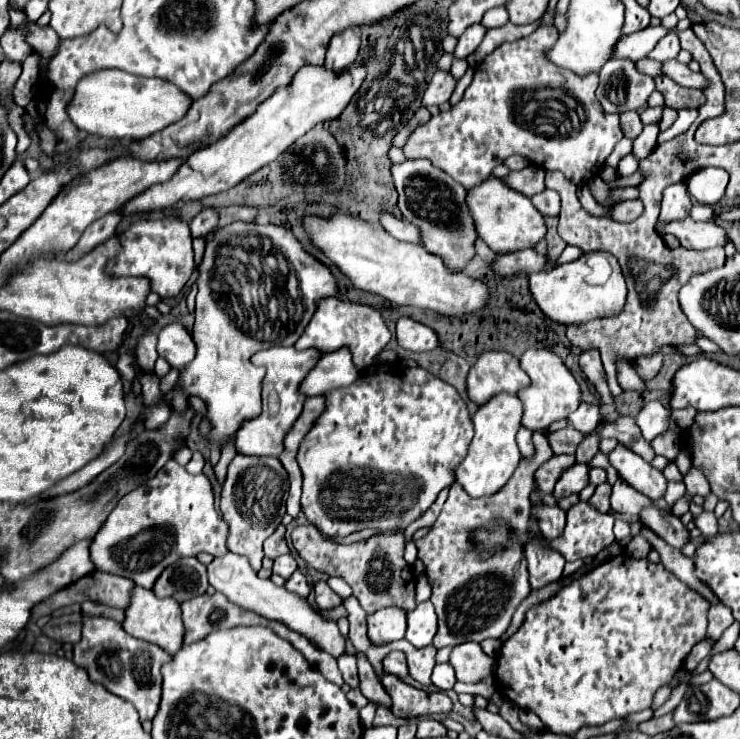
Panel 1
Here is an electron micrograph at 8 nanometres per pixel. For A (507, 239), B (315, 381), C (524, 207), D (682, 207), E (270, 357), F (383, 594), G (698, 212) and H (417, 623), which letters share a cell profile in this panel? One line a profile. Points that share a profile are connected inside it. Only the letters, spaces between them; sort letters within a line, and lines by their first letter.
A C
B
D
E
F
G
H

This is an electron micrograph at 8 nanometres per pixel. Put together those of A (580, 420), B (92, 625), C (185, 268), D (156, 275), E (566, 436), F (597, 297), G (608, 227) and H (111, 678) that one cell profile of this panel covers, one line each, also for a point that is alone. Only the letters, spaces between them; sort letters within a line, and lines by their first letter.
A
B H
C D
E
F
G

